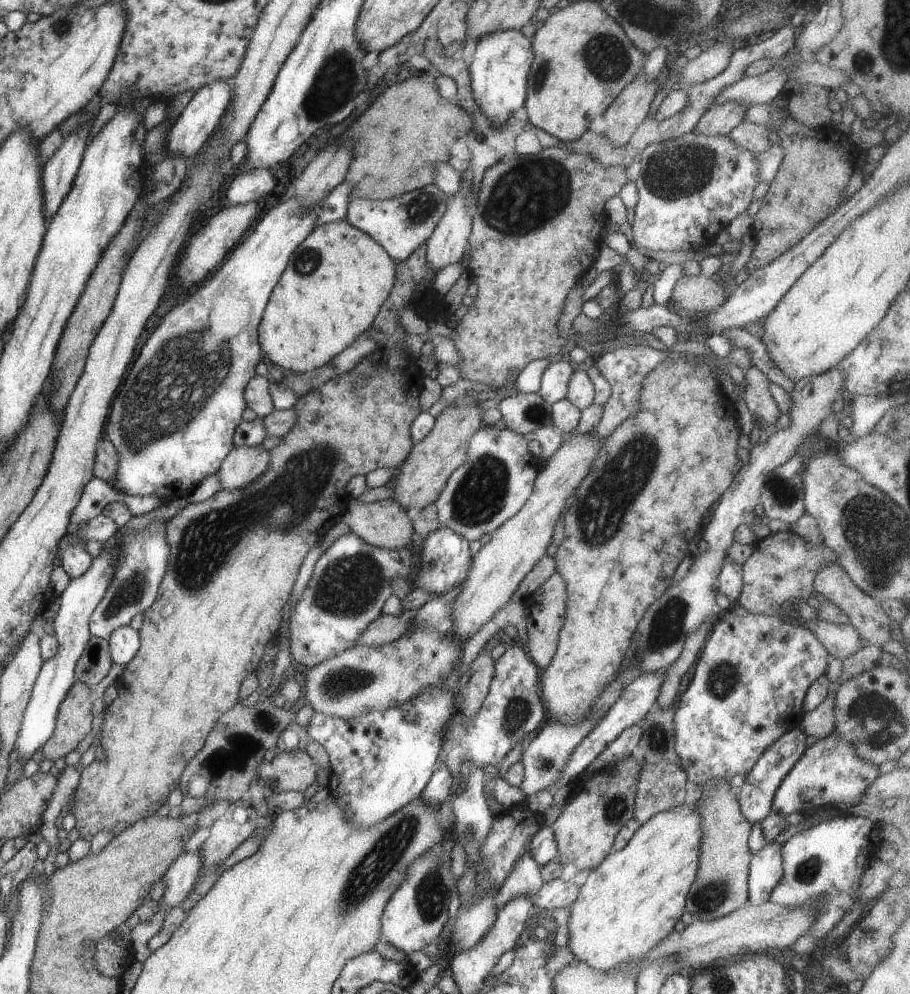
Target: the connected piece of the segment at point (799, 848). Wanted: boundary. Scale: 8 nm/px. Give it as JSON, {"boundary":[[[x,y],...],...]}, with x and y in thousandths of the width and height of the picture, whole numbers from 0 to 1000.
{"boundary":[[[924,818],[904,827],[901,826],[892,832],[881,834],[870,841],[858,851],[860,865],[860,880],[848,896],[845,906],[858,912],[880,912],[888,910],[896,918],[896,926],[889,934],[888,941],[892,941],[898,948],[904,947],[905,943],[919,932],[923,925],[936,913],[942,905],[943,890],[949,875],[956,867],[968,858],[974,849],[968,845],[967,827],[958,827],[947,821]]]}

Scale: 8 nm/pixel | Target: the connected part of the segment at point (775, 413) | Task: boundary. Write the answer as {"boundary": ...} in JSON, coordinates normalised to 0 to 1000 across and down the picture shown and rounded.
{"boundary":[[[829,368],[819,374],[815,398],[829,421],[836,420],[851,424],[858,418],[853,402],[845,391],[847,383],[834,370]]]}

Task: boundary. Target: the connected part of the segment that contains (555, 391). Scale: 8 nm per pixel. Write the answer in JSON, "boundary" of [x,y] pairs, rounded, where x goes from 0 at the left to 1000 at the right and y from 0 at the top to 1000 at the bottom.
{"boundary":[[[616,359],[609,361],[598,373],[590,395],[605,407],[614,402],[622,401],[630,374],[631,372],[625,364],[618,363]]]}

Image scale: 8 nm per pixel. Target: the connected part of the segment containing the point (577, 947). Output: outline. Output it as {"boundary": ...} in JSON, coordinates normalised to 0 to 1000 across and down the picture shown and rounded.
{"boundary":[[[767,806],[758,809],[752,808],[747,811],[742,811],[738,815],[729,815],[715,821],[708,829],[703,830],[703,833],[699,836],[699,839],[690,846],[690,849],[684,855],[673,856],[663,866],[659,871],[656,871],[648,877],[645,882],[644,888],[637,893],[634,904],[630,907],[625,919],[625,927],[623,930],[625,936],[625,945],[623,947],[624,953],[631,960],[632,964],[630,968],[644,969],[647,973],[654,974],[655,977],[669,977],[673,973],[680,973],[679,970],[702,969],[714,955],[718,955],[729,944],[732,944],[738,937],[741,937],[741,931],[753,918],[753,911],[755,906],[755,899],[758,895],[758,891],[763,887],[766,880],[768,870],[768,859],[770,852],[770,821],[765,815]]]}

